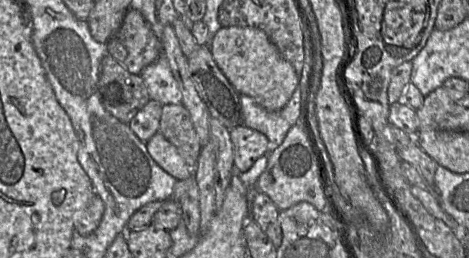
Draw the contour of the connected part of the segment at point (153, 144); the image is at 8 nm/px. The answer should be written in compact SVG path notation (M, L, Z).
M159 131L148 140L146 147L152 159L175 179L185 180L193 176L193 169L186 164L176 147Z

